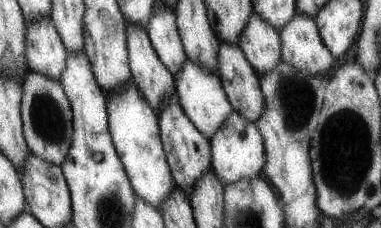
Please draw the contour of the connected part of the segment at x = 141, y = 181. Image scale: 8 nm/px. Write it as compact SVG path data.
M131 77L123 82L123 86L119 86L119 90L104 93L104 98L109 136L134 195L160 211L163 198L167 198L167 194L171 194L176 186L162 149L155 111L147 106Z

